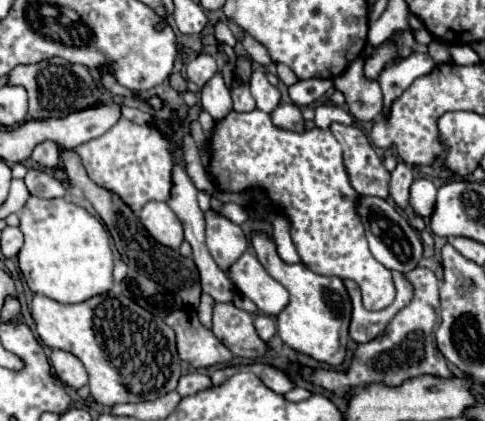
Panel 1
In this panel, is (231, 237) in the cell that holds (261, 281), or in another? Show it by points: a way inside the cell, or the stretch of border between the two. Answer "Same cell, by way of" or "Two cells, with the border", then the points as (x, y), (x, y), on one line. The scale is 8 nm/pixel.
Two cells, with the border (228, 274), (230, 272), (231, 266), (233, 266), (233, 264), (235, 264), (235, 262), (237, 262), (237, 260), (239, 260), (239, 258), (250, 249)

